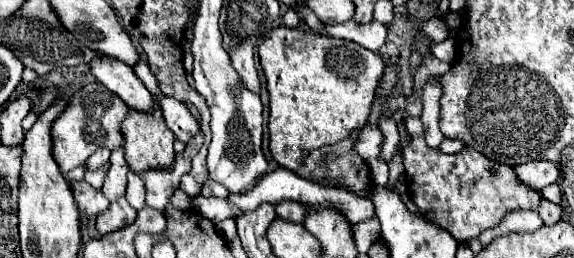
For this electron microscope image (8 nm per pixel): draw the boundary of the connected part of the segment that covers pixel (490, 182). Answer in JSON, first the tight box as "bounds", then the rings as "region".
{"bounds":[403,118,541,242],"region":[[[407,118],[405,126],[411,134],[411,144],[403,150],[411,200],[425,220],[451,232],[457,242],[477,238],[483,230],[493,228],[503,218],[505,210],[537,208],[541,194],[523,186],[511,166],[497,164],[473,148],[463,148],[459,154],[443,154],[429,148],[423,138],[421,118]]]}

